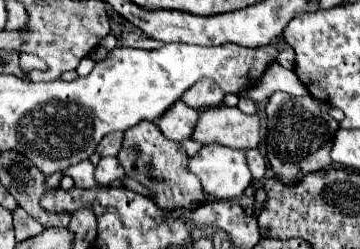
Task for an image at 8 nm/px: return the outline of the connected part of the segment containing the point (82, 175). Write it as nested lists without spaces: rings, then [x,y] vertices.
[[[85,159],[85,161],[79,161],[77,165],[71,165],[65,175],[71,175],[73,181],[75,181],[75,187],[79,189],[93,189],[93,187],[99,187],[97,181],[95,181],[95,165]]]

